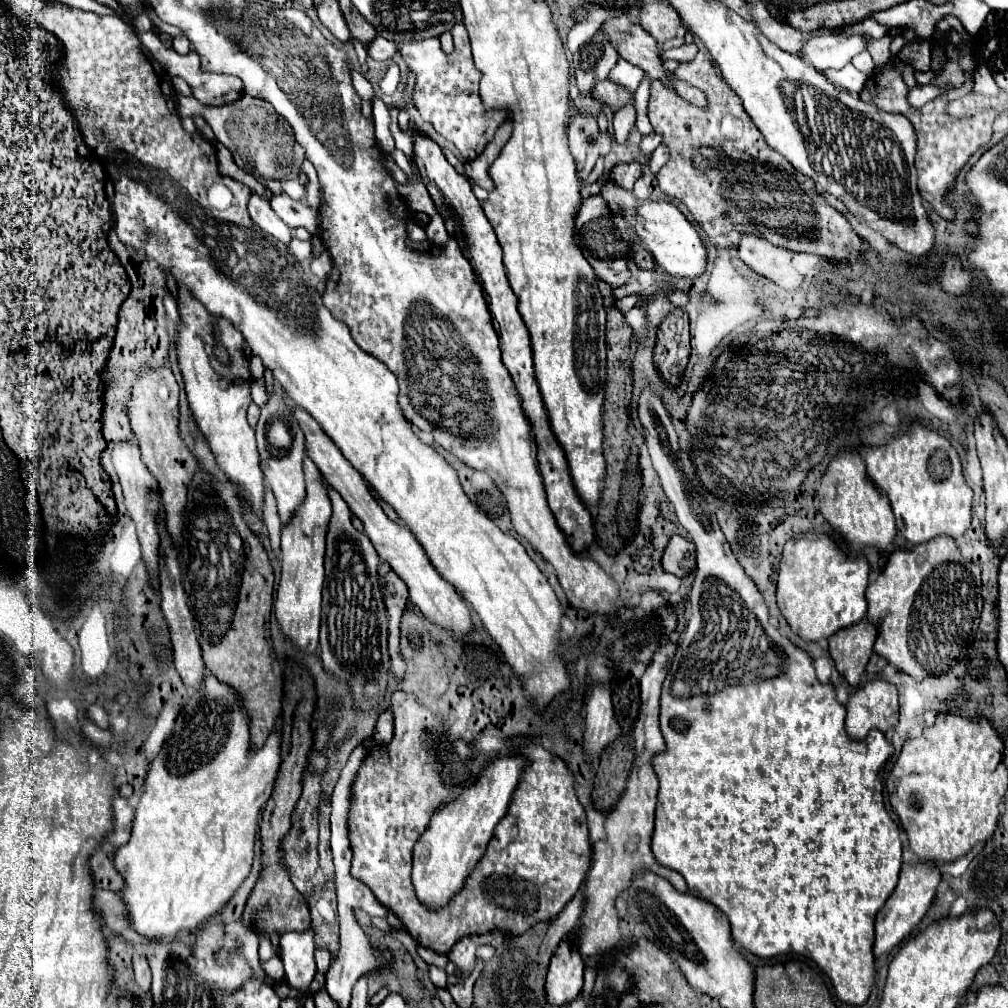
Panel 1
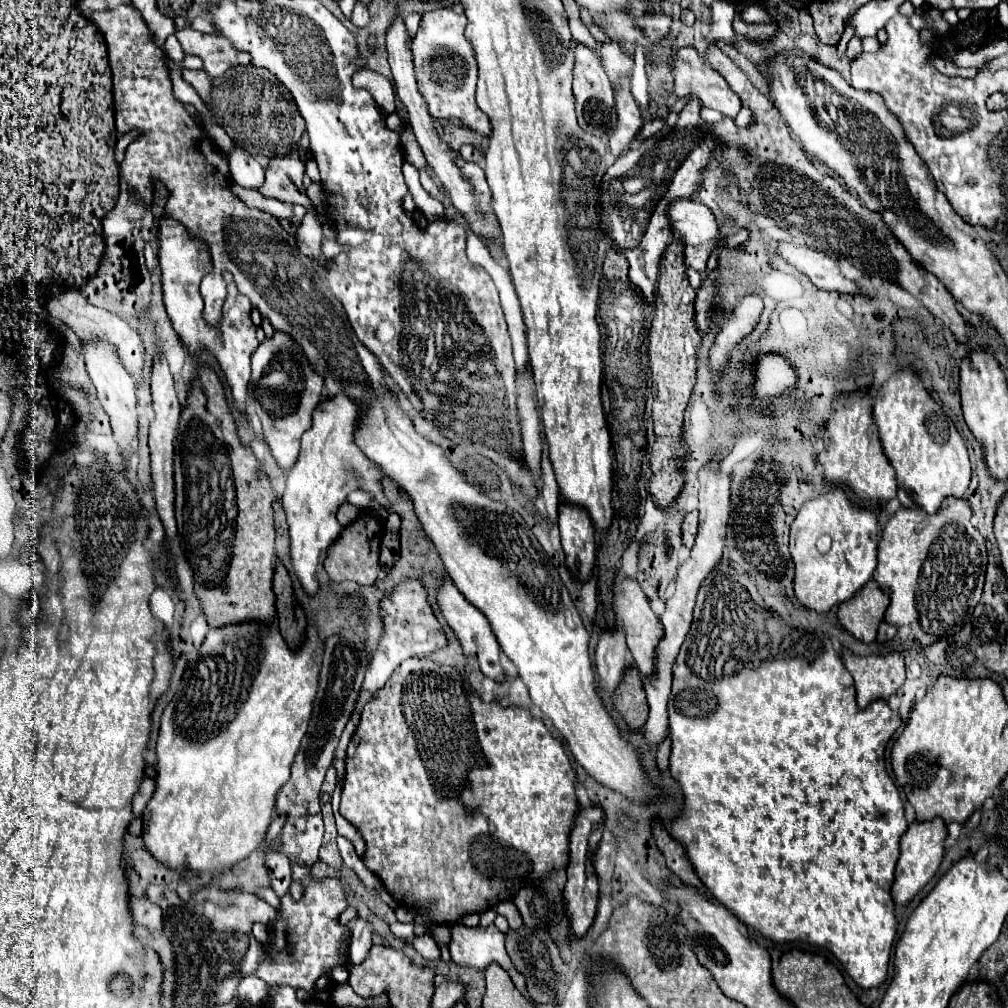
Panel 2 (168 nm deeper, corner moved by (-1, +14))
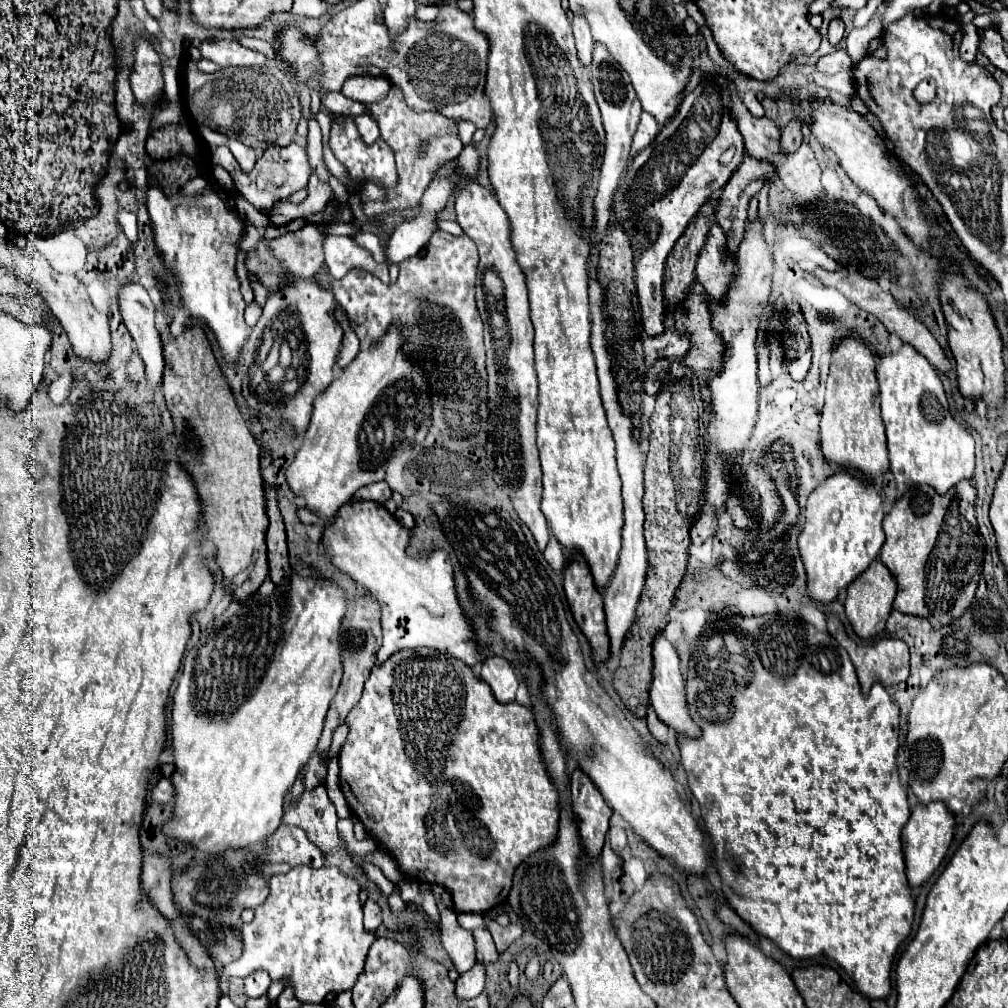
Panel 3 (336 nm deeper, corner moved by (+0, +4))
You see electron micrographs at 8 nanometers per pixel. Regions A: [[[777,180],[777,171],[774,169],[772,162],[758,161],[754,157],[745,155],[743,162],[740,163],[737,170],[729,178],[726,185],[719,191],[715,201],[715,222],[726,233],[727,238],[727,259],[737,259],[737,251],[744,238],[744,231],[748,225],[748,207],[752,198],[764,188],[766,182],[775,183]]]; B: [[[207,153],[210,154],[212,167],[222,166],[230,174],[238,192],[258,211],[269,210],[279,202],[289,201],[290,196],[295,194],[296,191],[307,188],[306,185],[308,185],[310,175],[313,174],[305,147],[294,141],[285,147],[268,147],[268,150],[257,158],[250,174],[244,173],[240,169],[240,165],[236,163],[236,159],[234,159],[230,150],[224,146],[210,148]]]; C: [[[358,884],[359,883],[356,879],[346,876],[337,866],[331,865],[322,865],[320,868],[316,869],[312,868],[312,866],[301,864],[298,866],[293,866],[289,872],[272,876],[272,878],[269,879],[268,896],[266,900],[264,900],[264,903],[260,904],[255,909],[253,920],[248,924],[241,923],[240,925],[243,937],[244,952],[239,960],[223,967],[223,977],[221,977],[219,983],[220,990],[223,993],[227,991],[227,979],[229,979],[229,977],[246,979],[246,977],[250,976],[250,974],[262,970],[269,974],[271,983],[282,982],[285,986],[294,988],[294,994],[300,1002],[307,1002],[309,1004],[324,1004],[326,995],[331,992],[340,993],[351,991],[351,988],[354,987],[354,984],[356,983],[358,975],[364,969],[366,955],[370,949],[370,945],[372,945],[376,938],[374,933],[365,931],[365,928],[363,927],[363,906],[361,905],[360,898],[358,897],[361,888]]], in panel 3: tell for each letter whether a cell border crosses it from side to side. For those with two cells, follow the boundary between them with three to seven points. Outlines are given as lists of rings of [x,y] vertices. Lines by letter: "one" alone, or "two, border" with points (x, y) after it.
A: one
B: one
C: one

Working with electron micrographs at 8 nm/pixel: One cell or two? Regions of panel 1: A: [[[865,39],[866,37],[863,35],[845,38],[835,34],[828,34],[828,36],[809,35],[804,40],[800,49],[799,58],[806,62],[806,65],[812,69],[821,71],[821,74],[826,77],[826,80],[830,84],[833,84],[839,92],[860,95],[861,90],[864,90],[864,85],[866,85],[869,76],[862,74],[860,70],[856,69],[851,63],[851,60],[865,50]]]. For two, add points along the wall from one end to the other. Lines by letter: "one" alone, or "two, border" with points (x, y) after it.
A: two, border (850, 63), (846, 63), (840, 69), (828, 68), (821, 71)

